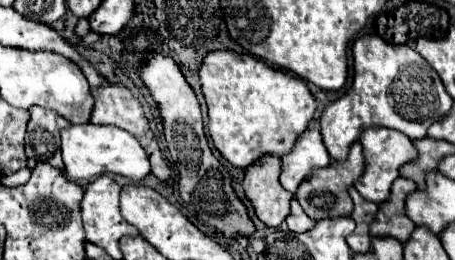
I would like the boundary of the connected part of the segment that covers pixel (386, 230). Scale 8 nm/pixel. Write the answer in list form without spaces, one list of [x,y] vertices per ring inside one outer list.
[[[398,177],[392,183],[390,189],[390,199],[378,205],[378,213],[374,223],[370,225],[370,235],[372,237],[396,237],[398,241],[406,243],[410,233],[414,231],[414,223],[408,219],[404,213],[404,199],[410,191],[416,189],[416,183],[412,179]]]

